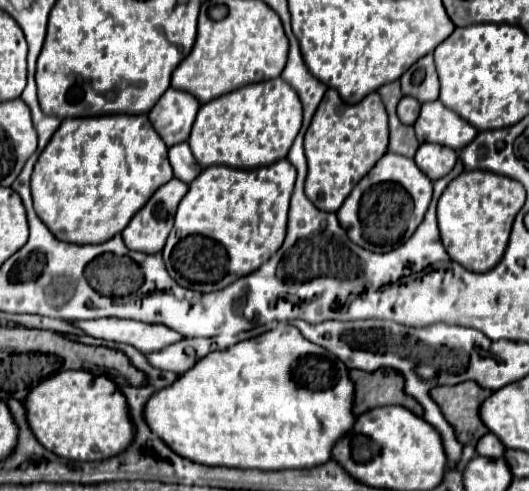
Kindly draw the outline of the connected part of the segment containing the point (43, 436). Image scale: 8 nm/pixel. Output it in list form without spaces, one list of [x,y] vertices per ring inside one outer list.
[[[65,370],[41,381],[27,397],[27,419],[37,441],[73,461],[99,461],[119,455],[133,443],[133,421],[125,411],[125,395],[105,375],[91,375],[89,371]]]

